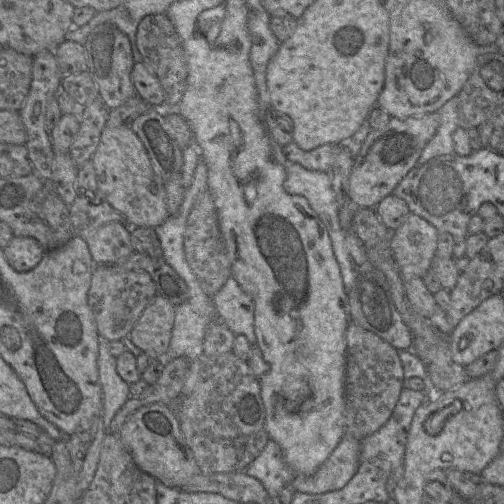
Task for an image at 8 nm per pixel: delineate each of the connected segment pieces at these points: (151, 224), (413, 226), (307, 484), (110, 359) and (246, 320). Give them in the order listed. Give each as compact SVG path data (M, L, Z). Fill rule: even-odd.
M104 126L90 160L96 172L97 189L125 219L129 227L155 228L169 216L164 180L156 172L144 145L129 126Z
M410 213L405 221L394 231L391 231L390 248L403 279L422 278L430 271L431 262L436 256L439 231L425 219Z
M344 435L327 460L312 475L295 475L291 487L296 492L322 494L343 488L359 467L361 441Z
M100 337L97 367L103 394L103 423L106 432L118 410L129 399L129 384L116 371L116 359L111 354L109 342Z
M228 277L224 285L212 297L218 317L233 333L244 335L252 346L257 346L254 331L254 301L239 286L237 281Z

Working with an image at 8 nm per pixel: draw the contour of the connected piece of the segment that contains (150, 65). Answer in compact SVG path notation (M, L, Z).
M166 13L150 14L142 18L136 33L137 49L142 62L159 80L168 107L177 109L183 97L187 76L187 58L183 42Z

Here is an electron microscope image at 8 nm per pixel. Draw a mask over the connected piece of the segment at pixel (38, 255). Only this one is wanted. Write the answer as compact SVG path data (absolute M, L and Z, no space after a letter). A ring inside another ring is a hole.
M13 236L3 252L8 264L14 270L27 272L41 261L46 251L31 237Z

